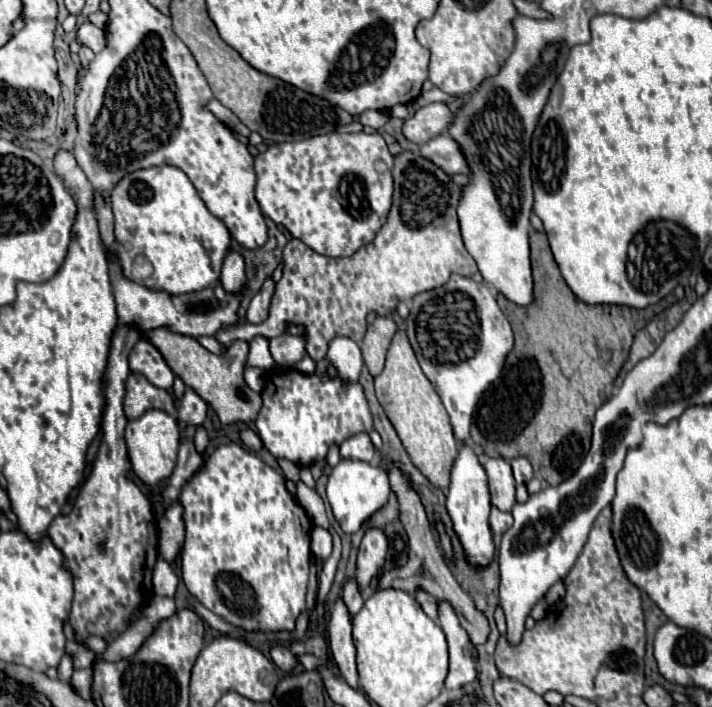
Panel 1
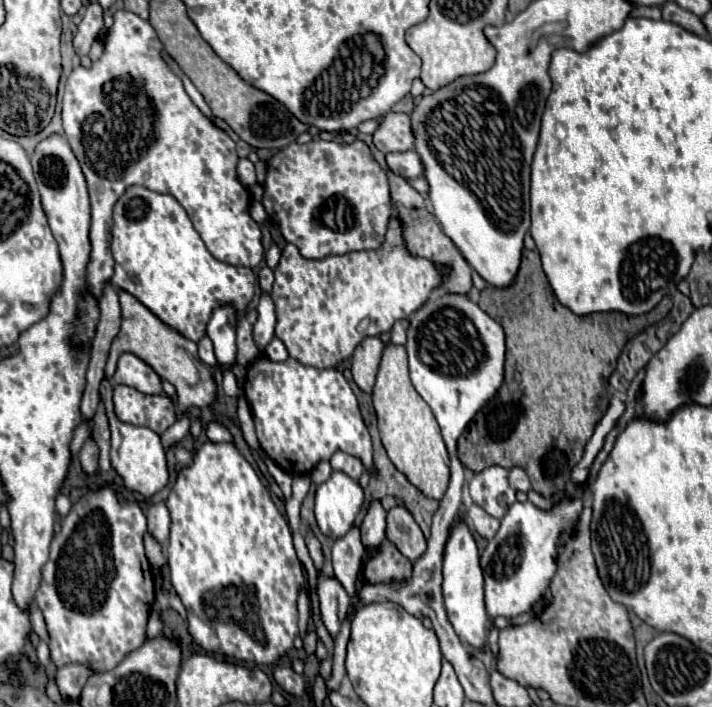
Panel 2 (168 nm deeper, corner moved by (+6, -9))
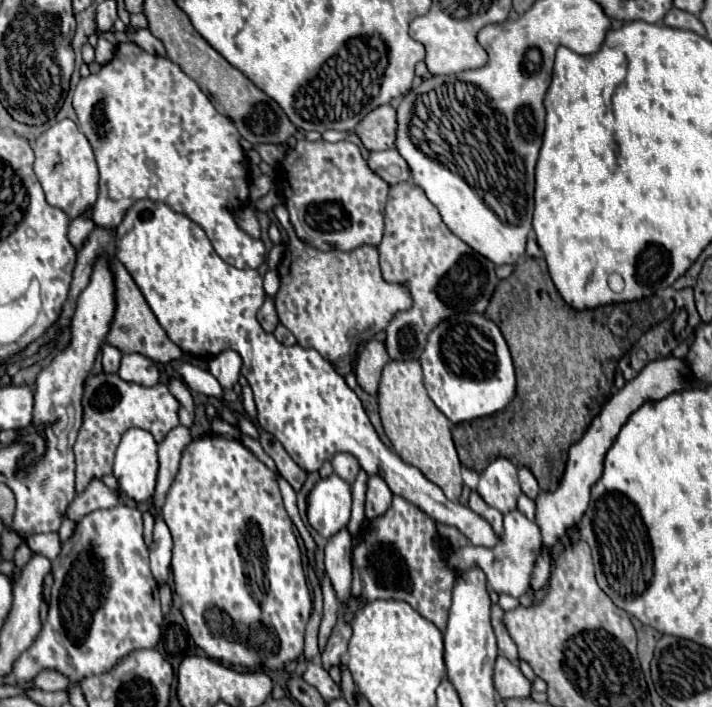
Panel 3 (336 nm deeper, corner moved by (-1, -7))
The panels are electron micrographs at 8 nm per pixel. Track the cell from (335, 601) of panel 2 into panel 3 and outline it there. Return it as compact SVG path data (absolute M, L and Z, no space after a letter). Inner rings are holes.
M347 529L333 535L325 547L325 575L329 577L339 605L347 605L351 599L351 553L353 553L353 539Z

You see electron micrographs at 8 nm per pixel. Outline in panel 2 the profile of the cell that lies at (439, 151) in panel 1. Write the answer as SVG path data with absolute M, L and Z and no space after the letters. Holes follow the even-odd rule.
M406 151L406 153L386 153L386 165L388 169L392 169L396 175L404 177L404 179L416 179L420 177L420 159L416 159L414 151Z

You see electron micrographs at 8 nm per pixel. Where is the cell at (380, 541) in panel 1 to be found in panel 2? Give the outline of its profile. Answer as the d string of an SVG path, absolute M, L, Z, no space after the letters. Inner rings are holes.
M372 501L368 507L368 513L360 525L362 531L362 543L368 549L378 547L378 543L384 541L386 537L386 511L380 501Z

